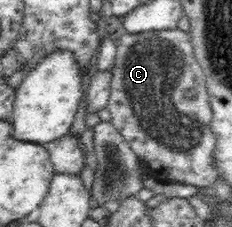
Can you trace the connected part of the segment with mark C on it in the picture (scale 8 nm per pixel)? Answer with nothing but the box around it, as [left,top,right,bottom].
[107,28,216,187]

